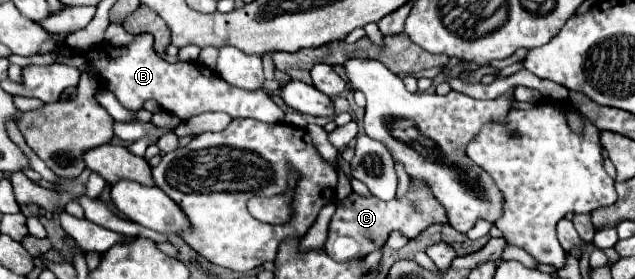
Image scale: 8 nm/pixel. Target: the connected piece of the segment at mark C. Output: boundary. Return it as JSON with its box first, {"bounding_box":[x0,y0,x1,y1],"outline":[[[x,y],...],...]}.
{"bounding_box":[326,187,448,261],"outline":[[[410,187],[402,199],[392,201],[382,201],[378,197],[360,197],[358,193],[350,193],[350,197],[346,197],[332,215],[326,249],[330,257],[336,257],[336,261],[350,261],[352,257],[364,257],[374,249],[382,247],[388,239],[388,233],[394,229],[402,231],[408,239],[412,239],[432,223],[448,223],[448,219],[444,207],[426,191],[418,193],[414,191],[414,187]]]}

